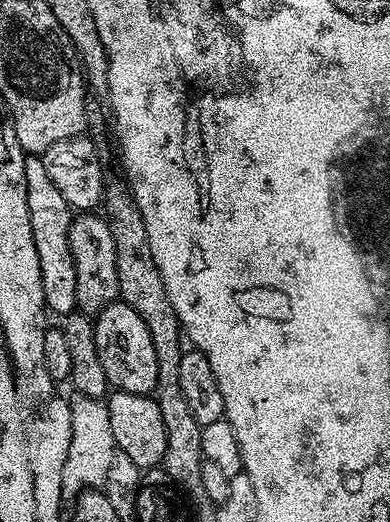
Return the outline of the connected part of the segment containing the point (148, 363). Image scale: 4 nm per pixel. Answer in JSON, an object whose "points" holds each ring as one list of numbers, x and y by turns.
{"points":[[120,299,100,309,92,318,92,323,95,351,99,351,99,363,103,363,103,375,107,375,110,386,123,393,152,394,157,388,157,360,147,323,143,323,133,308]]}

